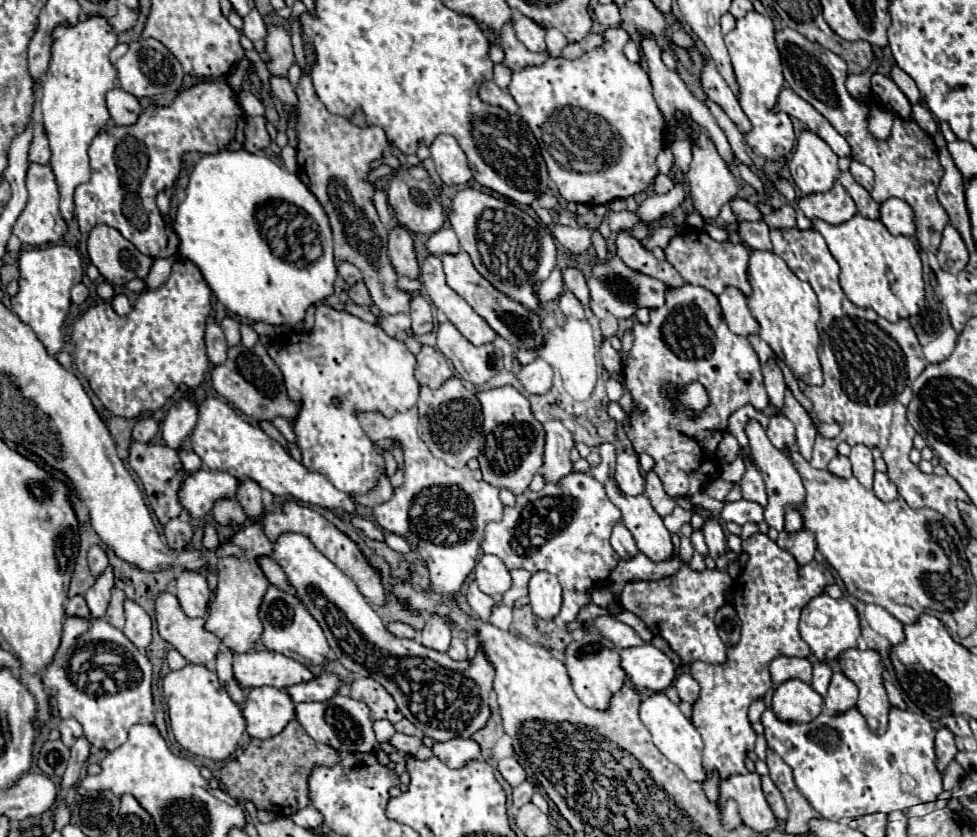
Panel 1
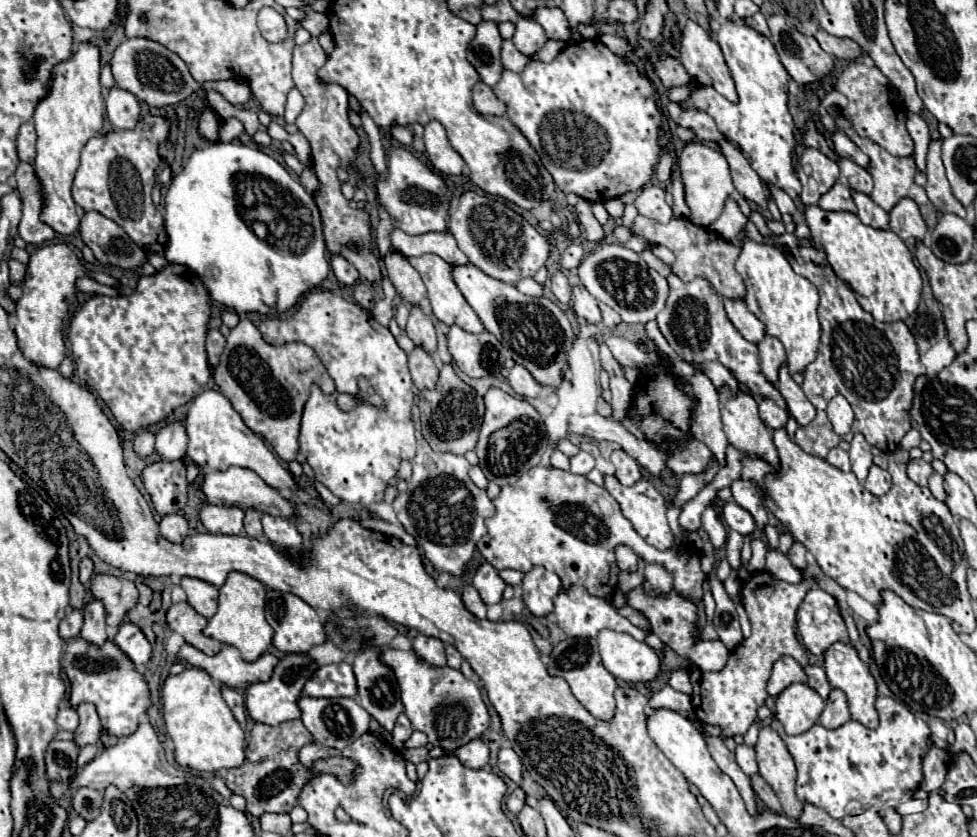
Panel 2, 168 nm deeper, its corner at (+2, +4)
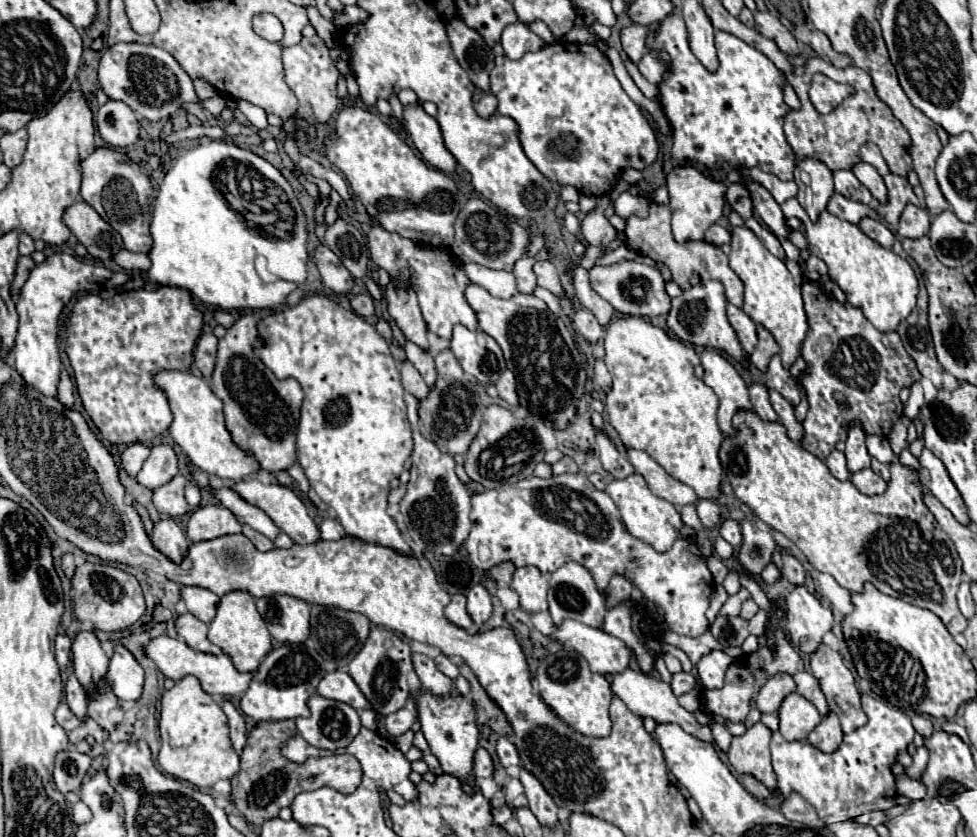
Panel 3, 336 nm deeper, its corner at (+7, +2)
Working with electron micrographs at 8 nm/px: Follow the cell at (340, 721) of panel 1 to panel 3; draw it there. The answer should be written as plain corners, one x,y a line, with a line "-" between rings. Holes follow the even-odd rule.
313,695
309,699
311,717
295,719
297,733
313,747
319,749
341,749
347,747
361,729
361,719
357,711
333,699
325,699
321,695

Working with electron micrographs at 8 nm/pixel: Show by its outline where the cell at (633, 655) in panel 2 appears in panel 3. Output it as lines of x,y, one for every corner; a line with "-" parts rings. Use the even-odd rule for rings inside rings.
567,619
561,625
553,625
549,637
559,645
583,655
593,673
615,675
629,667
631,651
617,637
603,633
603,629

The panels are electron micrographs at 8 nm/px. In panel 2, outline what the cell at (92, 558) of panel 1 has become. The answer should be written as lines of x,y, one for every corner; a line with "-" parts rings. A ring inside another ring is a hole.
86,557
86,559
80,561
80,581
84,585
88,585
90,579
92,579
92,575
94,575
94,563
92,563
92,559

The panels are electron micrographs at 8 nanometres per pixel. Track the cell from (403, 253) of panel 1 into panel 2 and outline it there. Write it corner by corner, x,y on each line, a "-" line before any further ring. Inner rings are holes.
388,251
384,255
384,265
388,271
388,279
394,283
398,295
406,303
418,305
426,297
426,287
422,283
422,277
410,265
406,255
402,255
400,251

